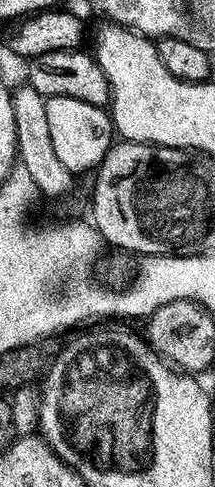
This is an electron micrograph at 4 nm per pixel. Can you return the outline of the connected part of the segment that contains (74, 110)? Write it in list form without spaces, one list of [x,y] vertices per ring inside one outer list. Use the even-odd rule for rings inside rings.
[[[56,96],[46,99],[46,112],[48,114],[48,133],[52,136],[52,152],[56,152],[56,160],[68,168],[71,176],[78,176],[85,170],[97,171],[98,165],[104,160],[104,156],[110,151],[116,141],[114,120],[103,107],[96,104],[88,104],[84,100],[76,100],[72,96]]]

